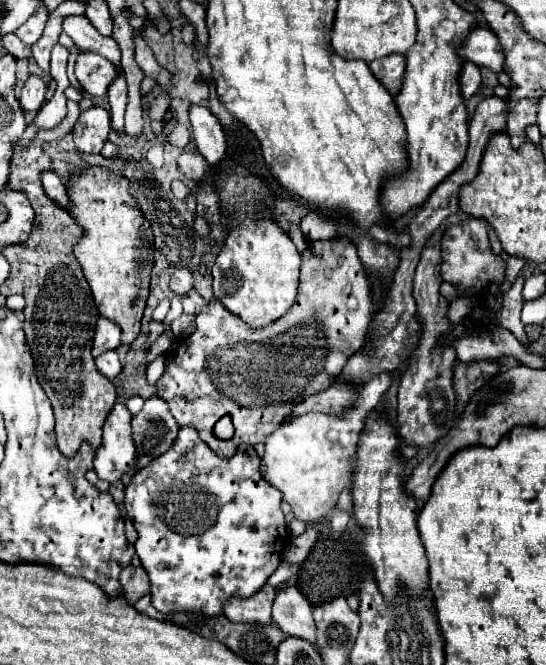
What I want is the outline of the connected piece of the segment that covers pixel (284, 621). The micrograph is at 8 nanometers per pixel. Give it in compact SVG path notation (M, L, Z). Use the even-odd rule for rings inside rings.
M285 582L279 584L277 598L273 602L273 620L287 636L305 638L315 644L315 624L311 604L297 590Z

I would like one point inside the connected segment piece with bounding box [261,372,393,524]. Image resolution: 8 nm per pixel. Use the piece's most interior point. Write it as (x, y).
(307, 458)

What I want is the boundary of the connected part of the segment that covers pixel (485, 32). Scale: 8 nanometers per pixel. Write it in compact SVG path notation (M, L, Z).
M475 28L469 38L461 44L459 54L465 60L475 62L477 66L487 66L493 72L501 72L501 62L505 62L505 56L501 52L501 44L497 36L489 28Z

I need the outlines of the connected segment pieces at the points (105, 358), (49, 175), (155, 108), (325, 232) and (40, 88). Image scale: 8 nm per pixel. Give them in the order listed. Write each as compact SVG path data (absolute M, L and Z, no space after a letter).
M109 350L109 352L103 352L101 356L97 356L95 364L97 364L97 370L103 376L107 376L109 380L115 380L117 374L121 372L121 360L119 360L119 354L115 350Z
M45 170L45 172L41 172L41 182L43 182L43 188L45 188L47 196L51 200L55 200L61 208L65 208L67 194L65 194L65 186L61 184L61 178L53 170Z
M167 94L155 98L155 100L151 102L151 106L149 106L149 118L151 118L151 120L157 120L157 122L163 122L165 112L167 112L167 108L169 108L169 102L171 102L171 98L169 98Z
M309 212L303 220L301 220L301 232L305 236L305 240L313 242L313 240L325 240L325 238L335 238L337 230L331 222L323 220L321 216Z
M31 74L23 86L23 92L21 92L21 106L25 110L31 110L31 112L37 112L43 102L45 102L45 92L47 92L47 86L43 82L41 76L35 76Z

